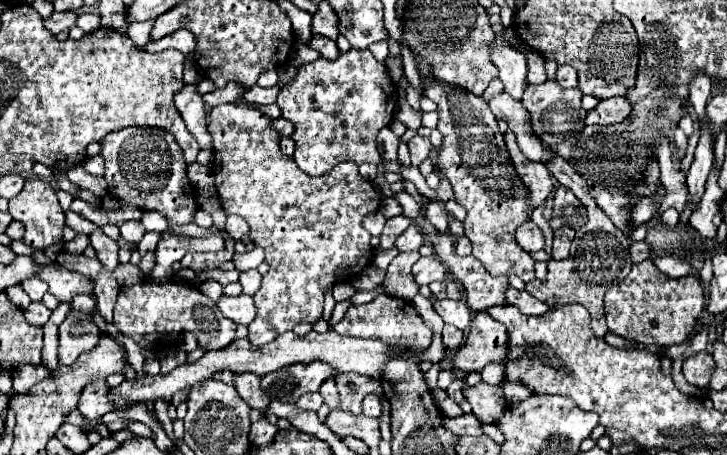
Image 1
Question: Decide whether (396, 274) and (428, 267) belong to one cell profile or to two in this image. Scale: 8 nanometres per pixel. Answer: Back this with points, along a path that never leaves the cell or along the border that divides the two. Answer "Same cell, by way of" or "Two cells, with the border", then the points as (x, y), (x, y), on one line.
Two cells, with the border (420, 286), (417, 285), (416, 281), (413, 279), (411, 271), (412, 266), (421, 257)

